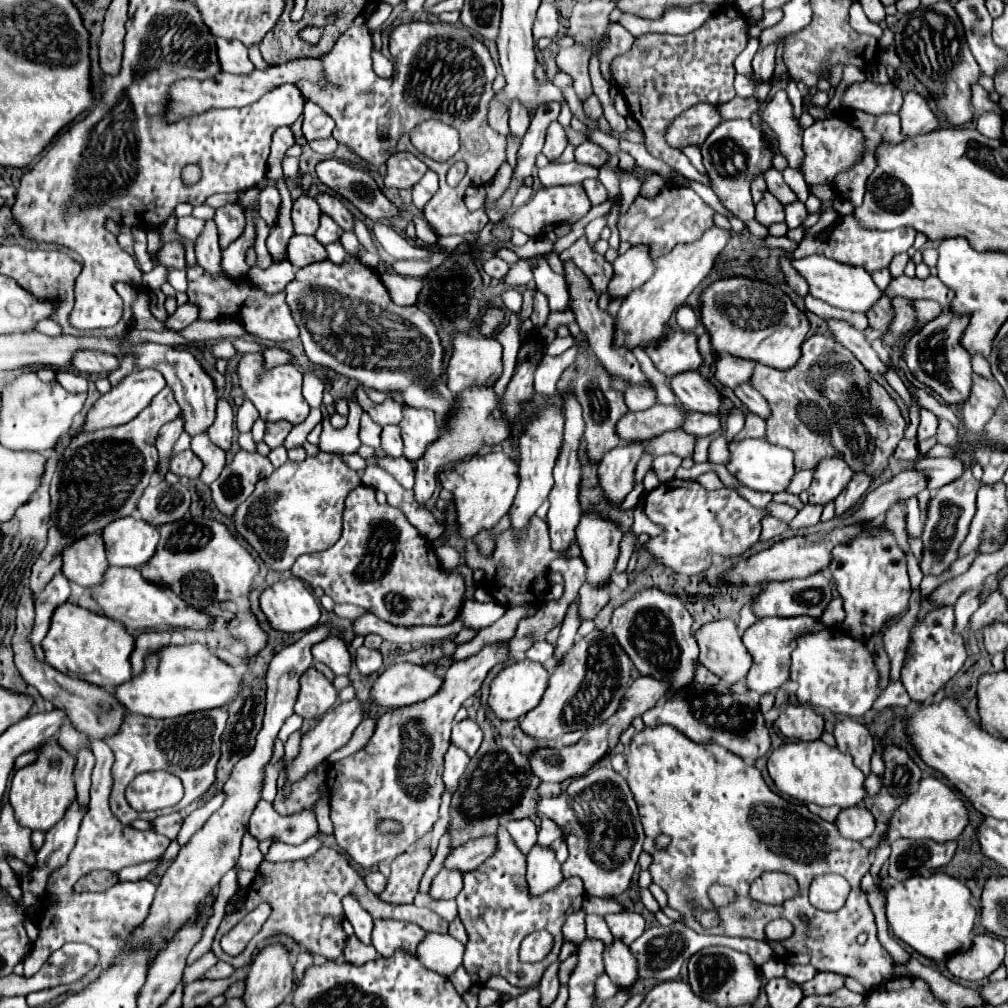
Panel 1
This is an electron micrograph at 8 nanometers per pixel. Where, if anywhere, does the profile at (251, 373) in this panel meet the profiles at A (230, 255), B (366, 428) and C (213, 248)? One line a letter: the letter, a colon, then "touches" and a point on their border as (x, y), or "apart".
A: apart
B: apart
C: apart

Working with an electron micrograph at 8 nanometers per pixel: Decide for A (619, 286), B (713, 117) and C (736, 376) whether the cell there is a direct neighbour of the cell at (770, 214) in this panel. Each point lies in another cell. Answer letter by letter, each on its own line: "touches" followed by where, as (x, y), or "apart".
A: apart
B: apart
C: apart

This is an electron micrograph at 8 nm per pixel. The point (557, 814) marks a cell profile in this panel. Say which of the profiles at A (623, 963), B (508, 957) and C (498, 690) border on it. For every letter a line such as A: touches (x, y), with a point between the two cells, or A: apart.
A: apart
B: touches (581, 882)
C: apart

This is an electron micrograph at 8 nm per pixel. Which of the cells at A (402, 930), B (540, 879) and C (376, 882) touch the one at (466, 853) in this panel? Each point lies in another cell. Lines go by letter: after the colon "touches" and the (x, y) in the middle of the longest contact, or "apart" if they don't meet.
A: apart
B: apart
C: apart

